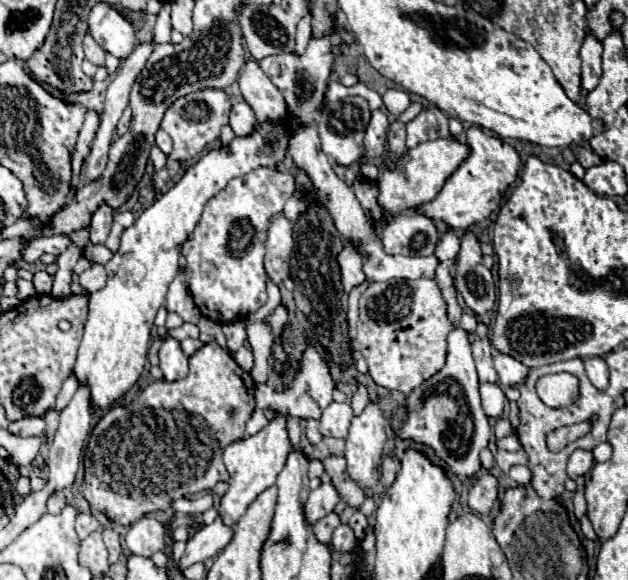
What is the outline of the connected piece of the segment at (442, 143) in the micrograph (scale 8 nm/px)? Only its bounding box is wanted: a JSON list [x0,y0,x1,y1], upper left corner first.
[379,136,469,224]

